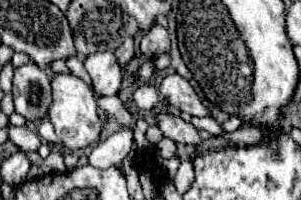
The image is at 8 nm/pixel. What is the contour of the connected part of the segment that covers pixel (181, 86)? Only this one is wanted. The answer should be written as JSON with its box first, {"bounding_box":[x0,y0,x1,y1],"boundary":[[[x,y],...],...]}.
{"bounding_box":[160,74,210,118],"boundary":[[[168,74],[160,84],[160,92],[164,98],[168,98],[170,106],[188,112],[190,116],[198,116],[198,118],[210,116],[210,108],[204,102],[200,102],[192,84],[180,74]]]}

